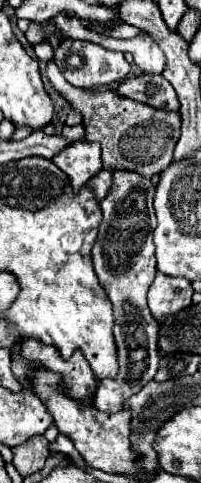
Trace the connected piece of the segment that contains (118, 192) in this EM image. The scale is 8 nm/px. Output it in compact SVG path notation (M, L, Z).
M114 172L112 190L100 202L102 222L98 226L98 238L92 248L92 262L98 282L114 308L114 342L118 350L118 374L114 378L104 378L96 390L94 408L102 412L120 410L130 396L138 394L142 386L154 380L160 362L160 354L156 350L158 324L146 302L148 288L156 274L152 242L156 216L152 200L154 186L148 178L140 178L138 174Z

